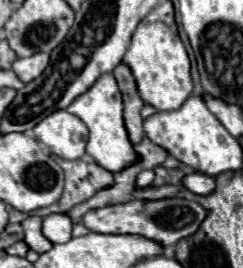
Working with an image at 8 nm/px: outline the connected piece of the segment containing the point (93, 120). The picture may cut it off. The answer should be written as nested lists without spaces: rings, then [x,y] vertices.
[[[102,74],[84,94],[80,94],[68,108],[70,114],[78,116],[90,130],[86,152],[98,160],[100,166],[104,166],[110,172],[120,172],[128,164],[136,160],[136,152],[132,142],[128,142],[128,134],[124,130],[124,118],[122,118],[122,94],[112,74]]]

